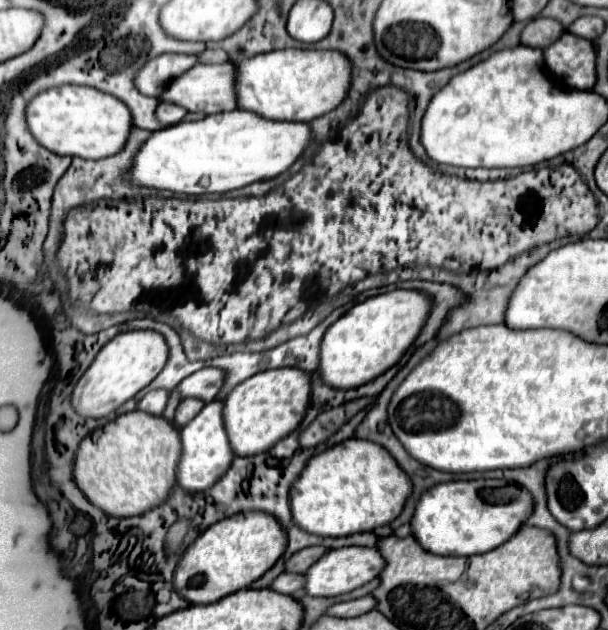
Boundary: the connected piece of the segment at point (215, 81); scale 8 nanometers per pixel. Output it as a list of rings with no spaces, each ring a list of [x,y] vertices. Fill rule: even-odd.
[[[231,62],[225,64],[195,64],[195,68],[187,70],[185,74],[171,80],[165,92],[159,96],[159,102],[171,102],[183,106],[187,112],[203,112],[203,114],[217,114],[233,110],[235,104],[235,66]]]

